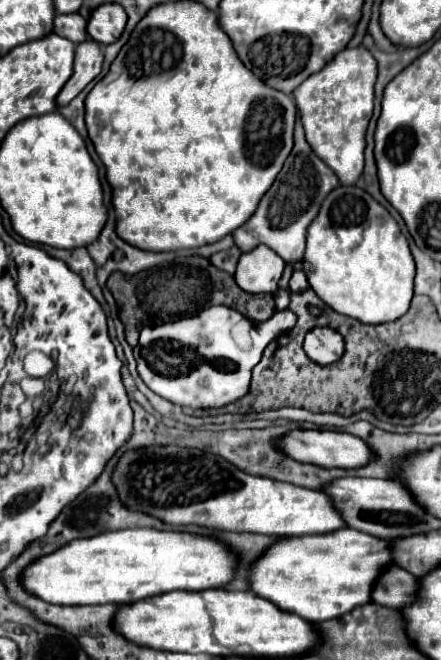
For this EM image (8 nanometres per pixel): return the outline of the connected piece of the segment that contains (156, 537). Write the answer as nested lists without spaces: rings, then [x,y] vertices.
[[[134,528],[102,532],[32,560],[22,570],[22,588],[48,604],[130,604],[172,590],[220,588],[234,576],[236,558],[214,538],[174,530]]]

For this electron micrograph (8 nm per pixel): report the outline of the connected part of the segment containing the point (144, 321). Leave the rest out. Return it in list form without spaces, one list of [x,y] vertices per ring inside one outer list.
[[[170,252],[168,262],[158,264],[150,270],[138,272],[134,276],[116,272],[112,276],[114,280],[114,300],[118,304],[118,314],[120,320],[126,328],[126,342],[130,346],[136,346],[138,334],[144,326],[158,326],[166,322],[174,322],[174,318],[186,318],[192,314],[198,314],[200,310],[208,306],[228,306],[244,314],[252,322],[262,322],[268,320],[274,312],[274,296],[272,294],[248,294],[238,284],[234,278],[224,272],[214,268],[208,258],[202,256],[184,256],[182,252]]]

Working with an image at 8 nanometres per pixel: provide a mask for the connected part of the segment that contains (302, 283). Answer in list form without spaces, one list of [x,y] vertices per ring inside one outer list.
[[[296,270],[290,278],[290,292],[304,292],[308,290],[308,280],[302,270]]]

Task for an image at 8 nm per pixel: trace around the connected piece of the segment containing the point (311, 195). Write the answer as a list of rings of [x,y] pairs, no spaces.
[[[298,120],[296,132],[294,132],[294,148],[292,154],[288,156],[282,172],[274,180],[272,188],[262,196],[256,212],[252,214],[250,220],[246,220],[240,228],[234,230],[234,242],[240,248],[240,252],[248,252],[254,246],[266,244],[270,246],[284,262],[292,264],[302,260],[304,256],[304,234],[308,224],[314,220],[318,214],[318,208],[326,194],[338,186],[336,174],[312,152],[310,144],[304,140],[304,130]]]

